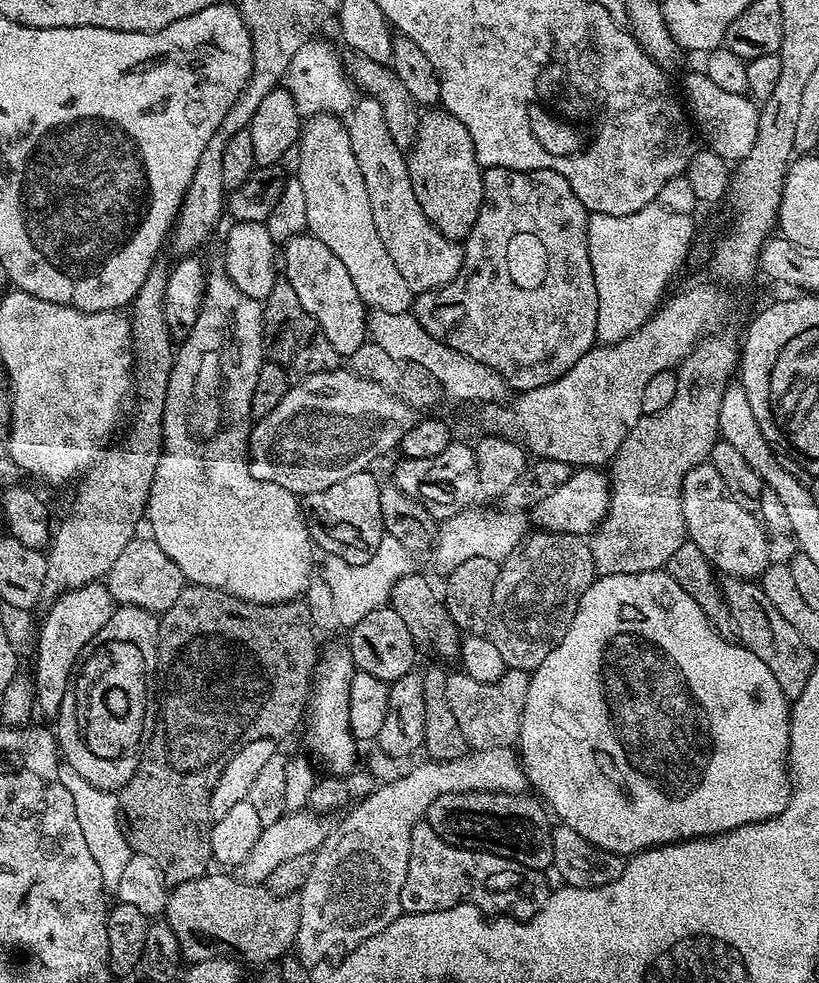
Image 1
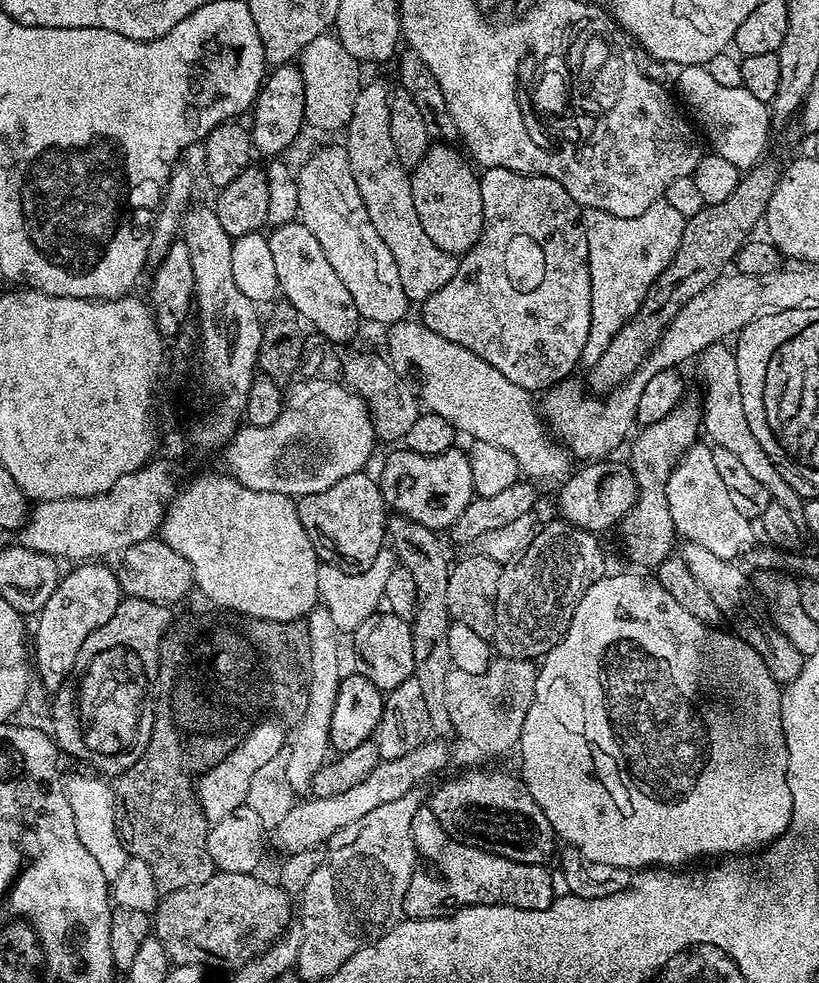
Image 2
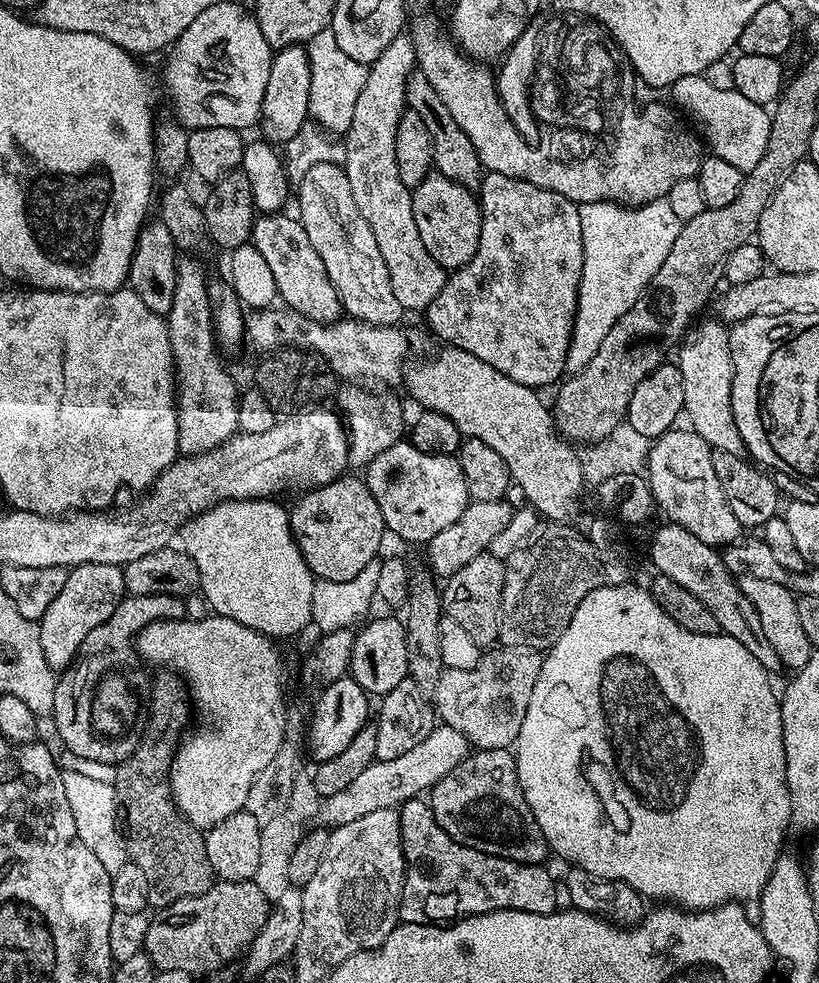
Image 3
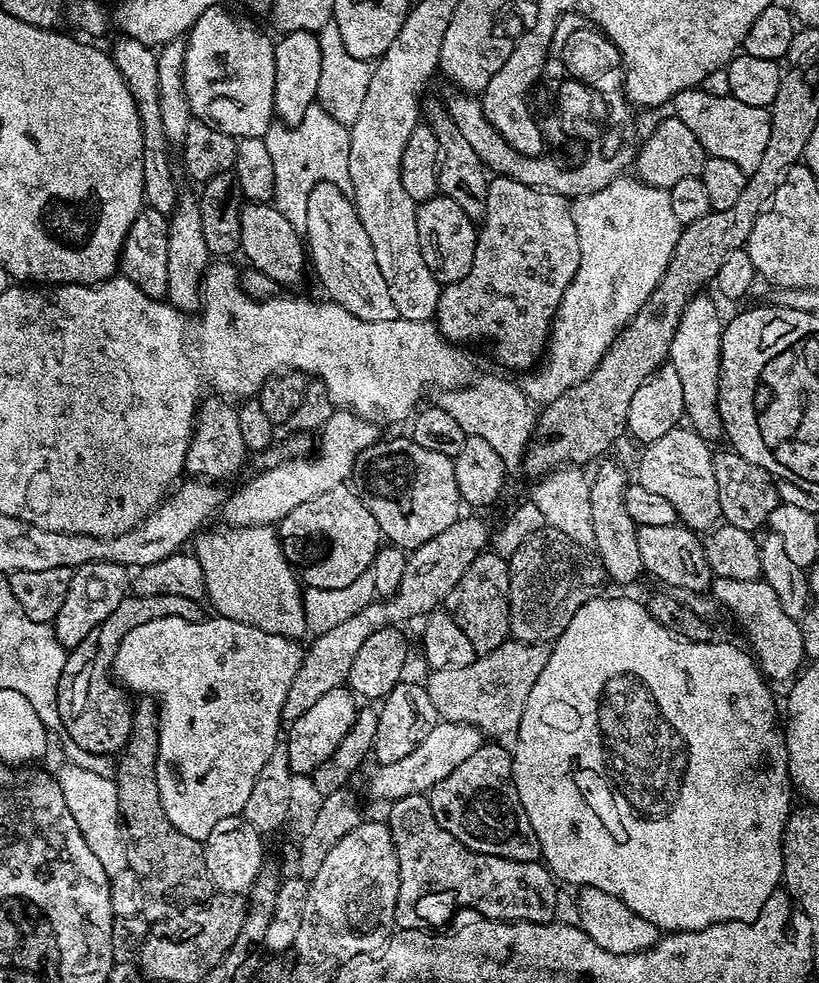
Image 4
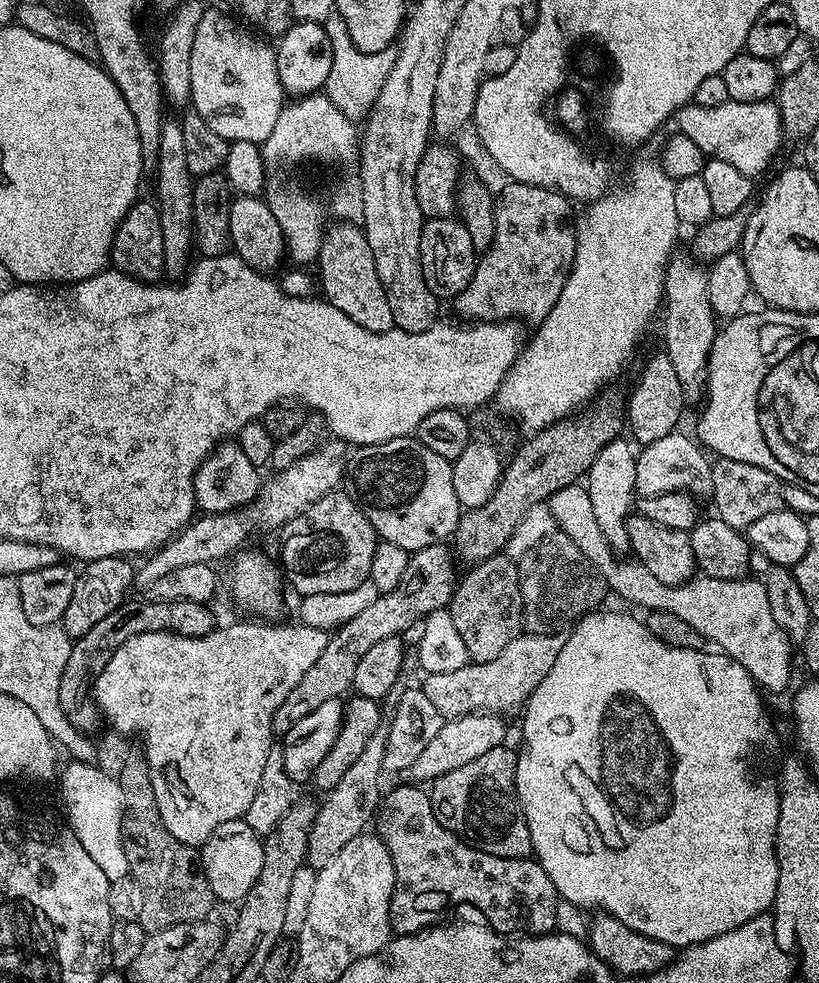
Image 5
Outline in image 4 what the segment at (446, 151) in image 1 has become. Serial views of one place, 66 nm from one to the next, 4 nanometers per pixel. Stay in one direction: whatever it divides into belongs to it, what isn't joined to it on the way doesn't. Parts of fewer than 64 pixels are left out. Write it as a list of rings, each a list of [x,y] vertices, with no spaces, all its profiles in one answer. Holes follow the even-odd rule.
[[[437,194],[428,200],[421,200],[416,206],[416,221],[418,222],[418,246],[422,246],[422,258],[426,258],[426,266],[430,266],[430,274],[440,285],[453,284],[474,266],[474,246],[476,245],[477,225],[454,202],[454,198]]]

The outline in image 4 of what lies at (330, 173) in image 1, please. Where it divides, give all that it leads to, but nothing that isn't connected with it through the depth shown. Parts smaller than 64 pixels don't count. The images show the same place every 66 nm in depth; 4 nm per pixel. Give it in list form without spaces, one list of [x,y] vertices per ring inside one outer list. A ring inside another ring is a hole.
[[[322,181],[314,186],[309,194],[309,209],[306,210],[306,252],[310,257],[310,268],[316,271],[322,287],[328,291],[327,299],[333,304],[342,306],[354,314],[354,318],[362,318],[366,322],[390,322],[397,319],[394,302],[390,298],[390,290],[386,286],[386,278],[382,278],[382,270],[378,270],[378,258],[374,258],[374,246],[370,246],[370,234],[366,234],[366,226],[356,213],[356,205],[338,186]]]

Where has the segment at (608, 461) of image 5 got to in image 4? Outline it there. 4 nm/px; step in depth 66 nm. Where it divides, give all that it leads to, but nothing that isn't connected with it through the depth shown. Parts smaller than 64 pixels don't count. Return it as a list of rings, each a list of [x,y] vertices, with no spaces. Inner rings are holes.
[[[601,463],[590,480],[590,526],[594,526],[594,556],[604,568],[605,577],[616,584],[632,584],[642,576],[642,554],[638,551],[637,524],[626,511],[624,489],[630,476],[620,464]]]

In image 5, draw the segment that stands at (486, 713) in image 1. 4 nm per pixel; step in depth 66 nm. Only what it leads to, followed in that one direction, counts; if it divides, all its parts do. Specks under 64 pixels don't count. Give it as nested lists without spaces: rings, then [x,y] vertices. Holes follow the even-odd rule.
[[[524,632],[516,636],[498,658],[490,658],[490,662],[481,664],[469,662],[462,670],[450,670],[446,674],[427,674],[423,677],[422,687],[434,710],[445,718],[468,716],[471,712],[505,714],[515,708],[517,711],[523,709],[538,682],[550,674],[550,666],[554,666],[563,645],[564,636],[555,632]]]

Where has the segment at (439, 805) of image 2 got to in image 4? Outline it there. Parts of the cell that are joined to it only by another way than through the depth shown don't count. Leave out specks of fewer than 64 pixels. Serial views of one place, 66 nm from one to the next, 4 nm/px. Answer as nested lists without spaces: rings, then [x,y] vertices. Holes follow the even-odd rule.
[[[503,743],[481,744],[458,770],[446,774],[446,778],[427,793],[428,805],[434,810],[434,818],[438,818],[438,826],[442,826],[446,834],[454,834],[462,846],[507,860],[539,861],[538,834],[534,834],[534,826],[530,826],[530,818],[526,818],[526,810],[522,810],[522,798],[518,798],[512,777],[512,752],[500,744]]]

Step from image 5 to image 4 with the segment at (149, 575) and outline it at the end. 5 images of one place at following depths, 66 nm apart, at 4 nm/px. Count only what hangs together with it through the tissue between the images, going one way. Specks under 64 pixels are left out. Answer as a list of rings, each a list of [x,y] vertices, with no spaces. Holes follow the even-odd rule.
[[[336,410],[323,426],[320,438],[320,449],[313,460],[308,458],[292,458],[277,468],[260,472],[245,488],[229,495],[222,505],[225,525],[228,526],[276,526],[290,514],[290,510],[302,506],[302,502],[310,502],[310,498],[318,498],[318,494],[326,494],[326,490],[334,490],[345,483],[344,480],[353,475],[356,459],[362,450],[381,439],[381,429],[373,421],[357,416],[351,410]]]

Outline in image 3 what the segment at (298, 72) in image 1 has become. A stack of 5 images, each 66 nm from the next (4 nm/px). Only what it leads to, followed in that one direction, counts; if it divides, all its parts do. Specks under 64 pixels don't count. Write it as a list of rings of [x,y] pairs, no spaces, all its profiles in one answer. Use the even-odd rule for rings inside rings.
[[[331,27],[314,34],[314,38],[306,45],[310,58],[310,106],[309,117],[317,120],[319,126],[327,133],[347,134],[350,122],[354,122],[354,106],[358,102],[358,94],[362,86],[366,86],[368,69],[365,65],[354,62],[350,54],[345,54],[334,39]]]

